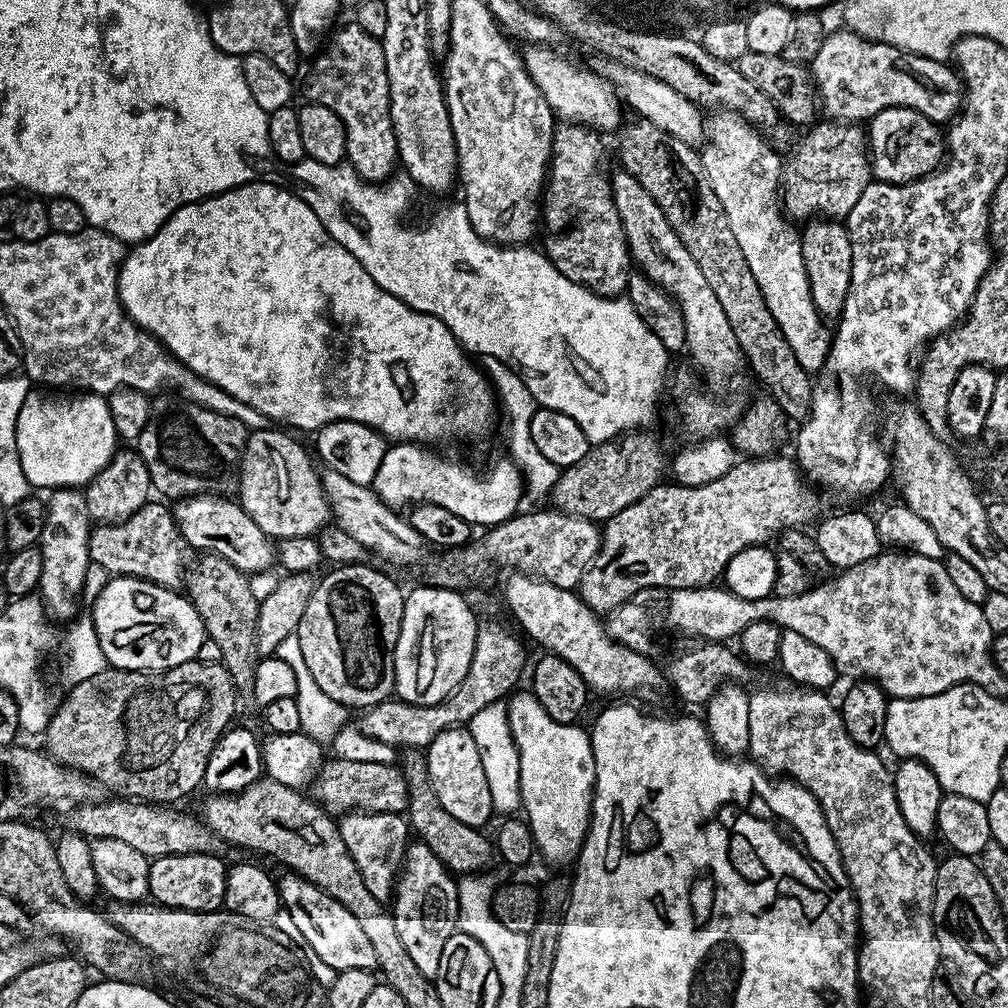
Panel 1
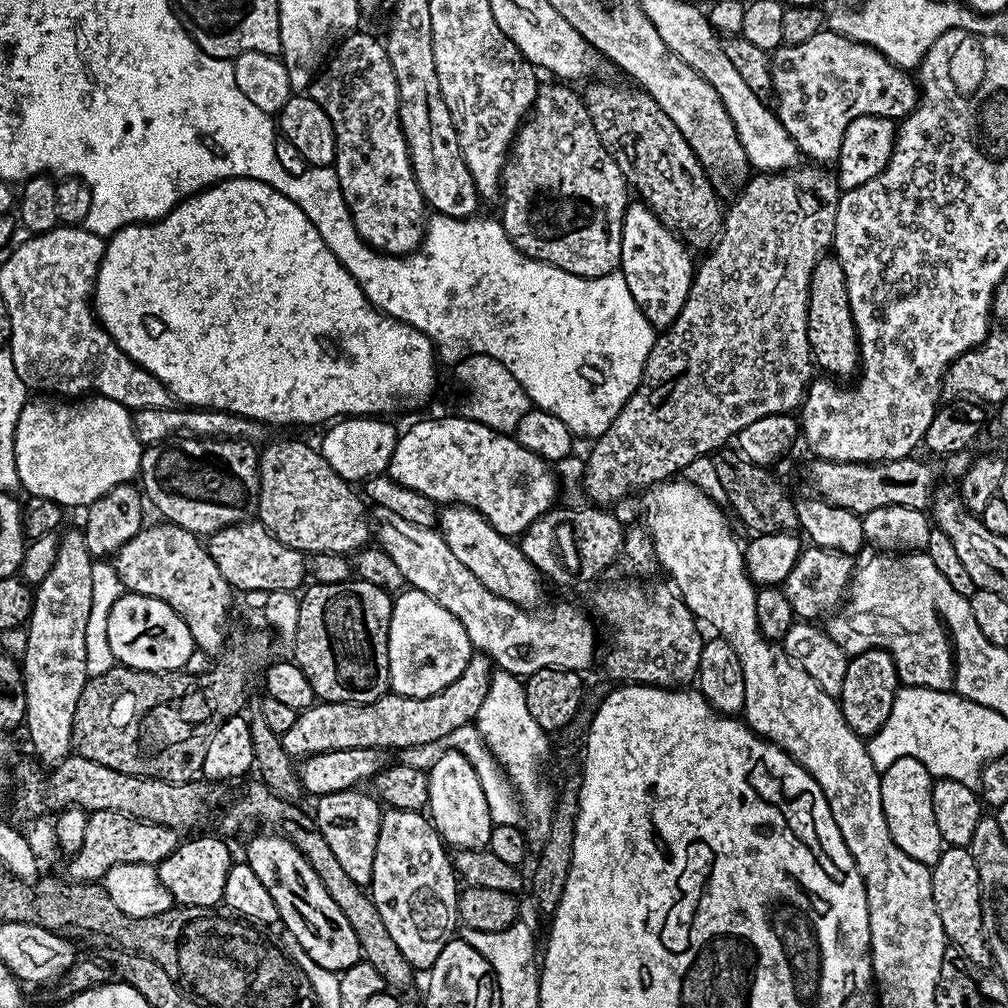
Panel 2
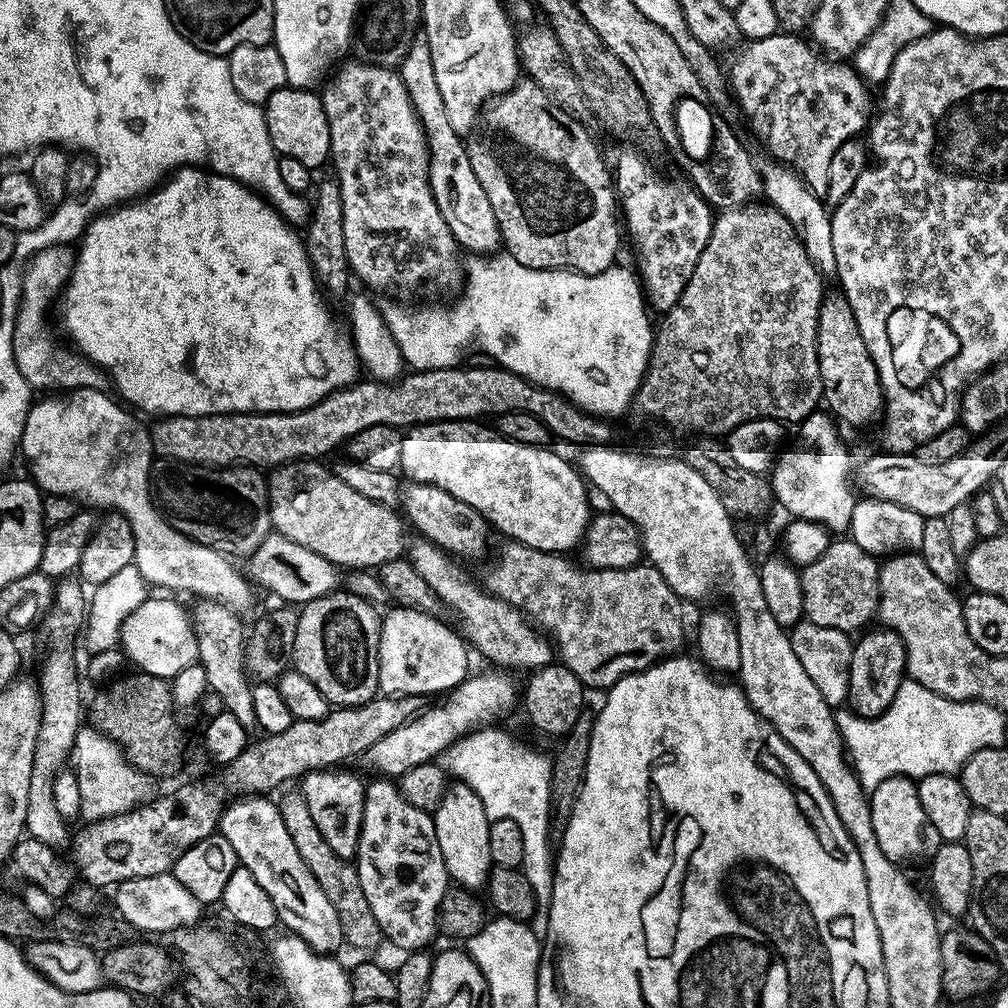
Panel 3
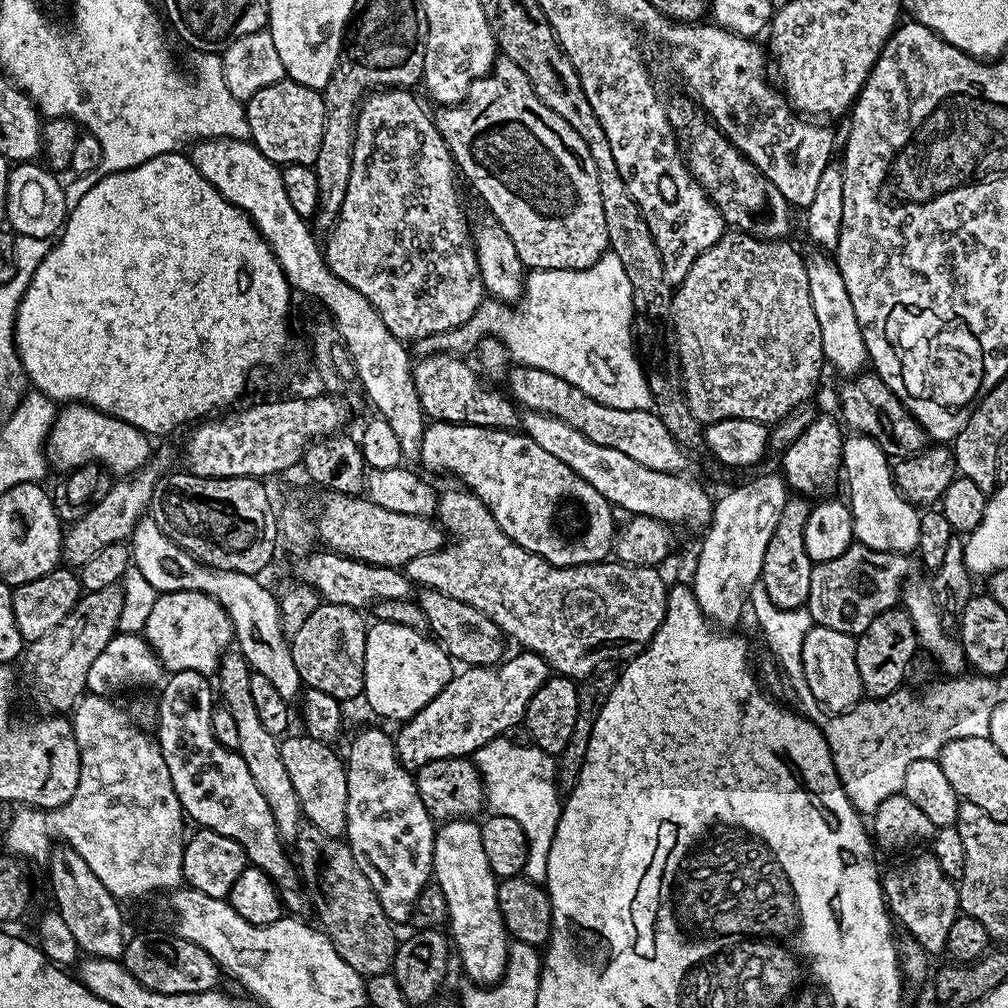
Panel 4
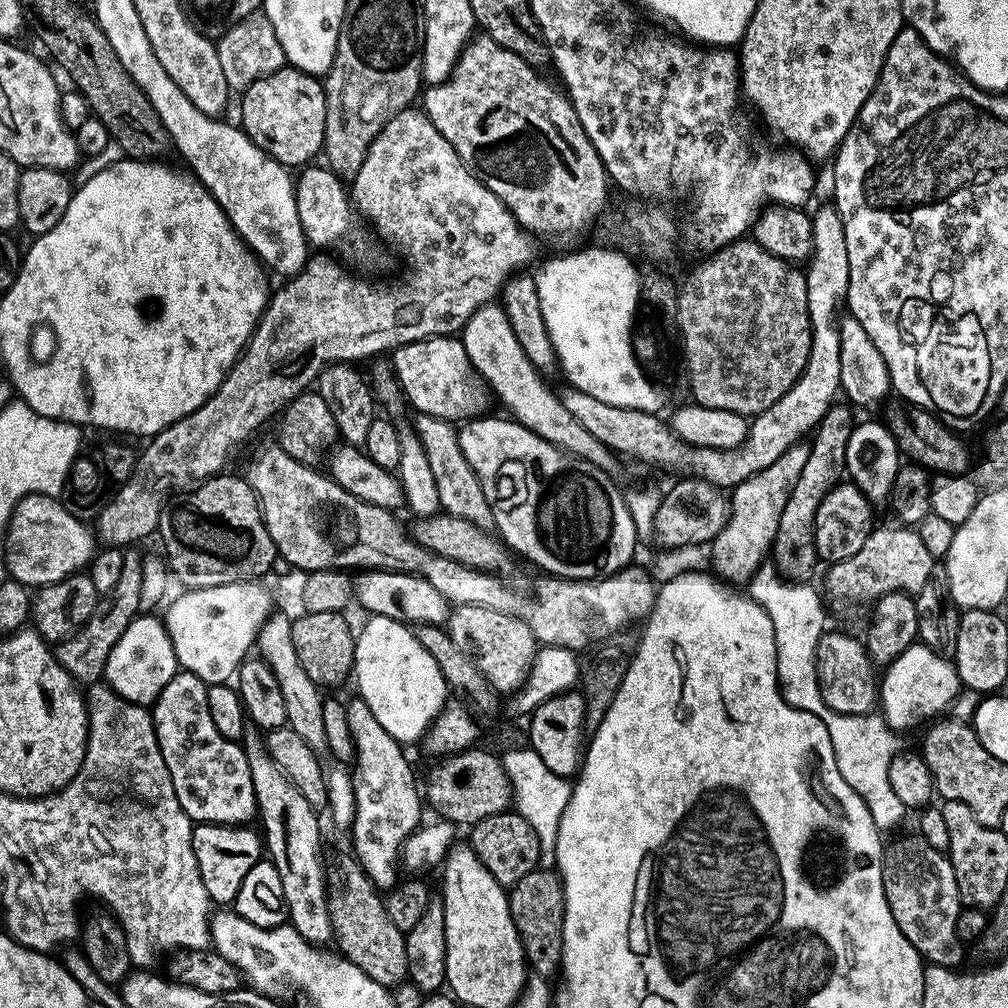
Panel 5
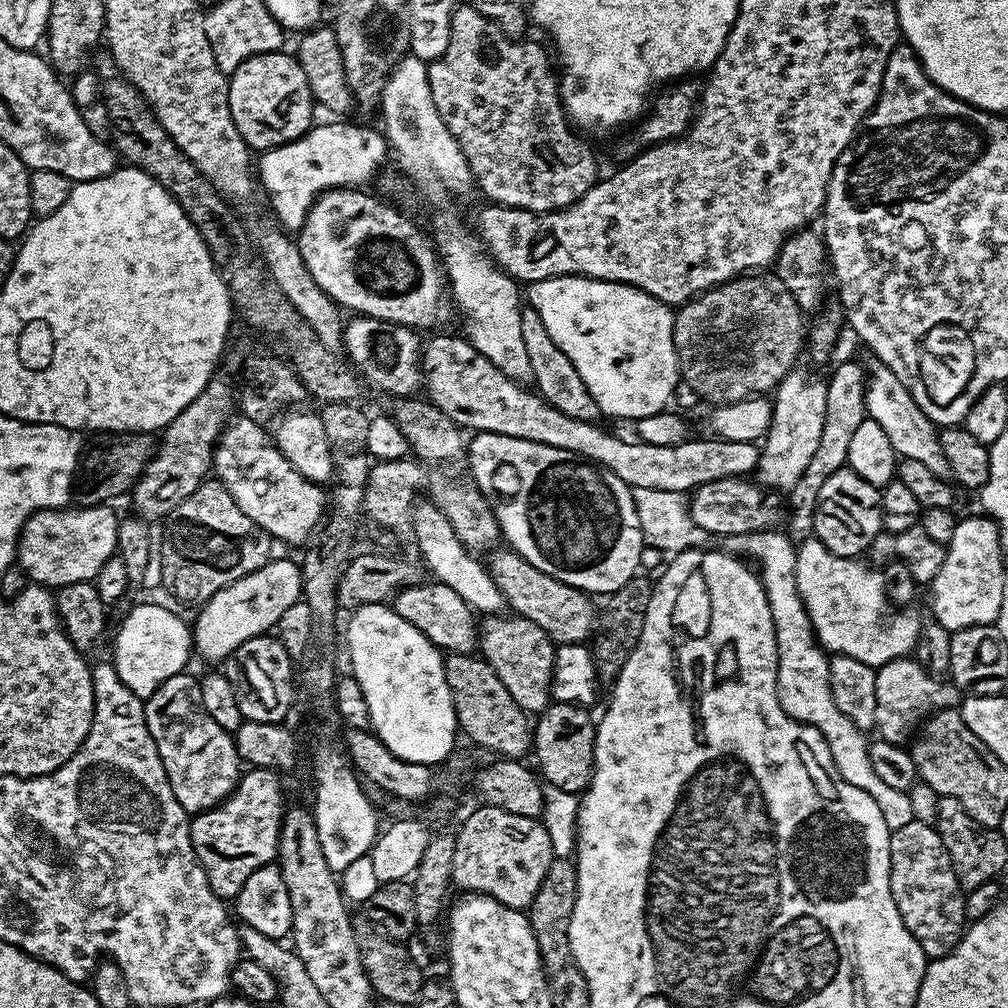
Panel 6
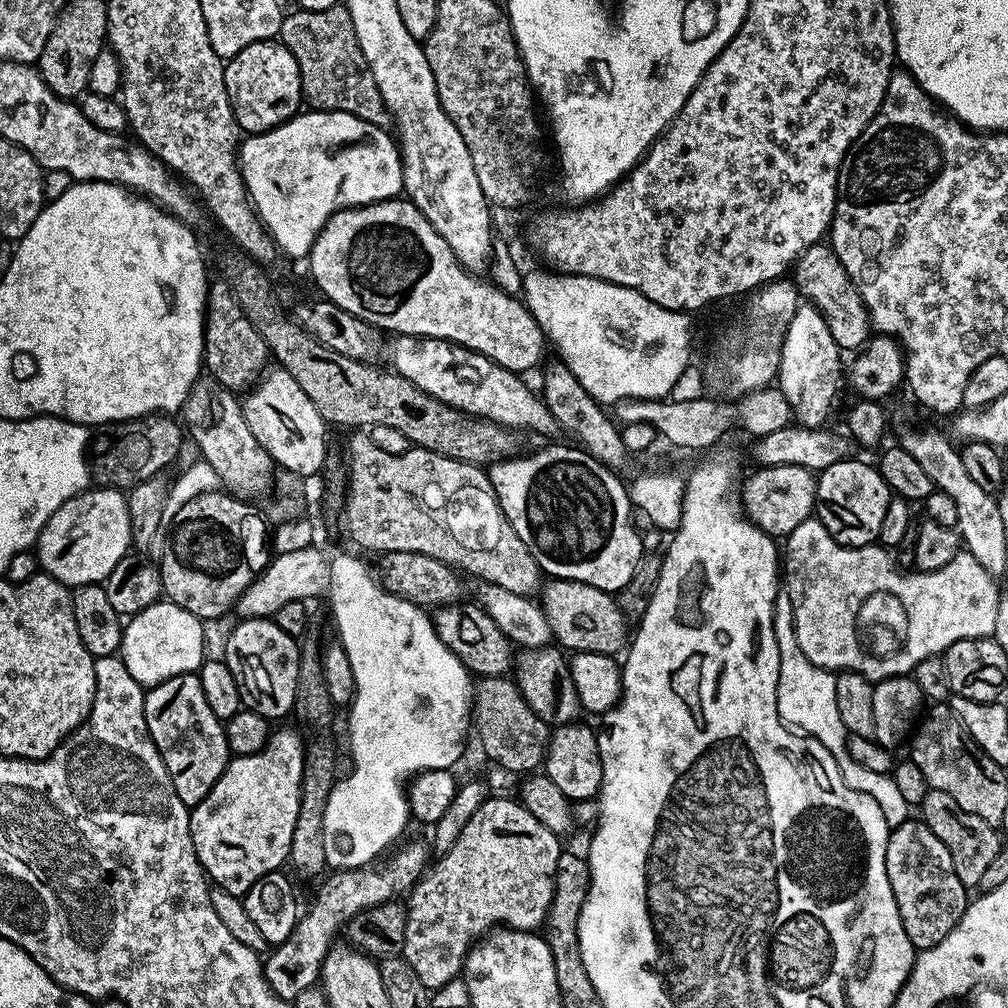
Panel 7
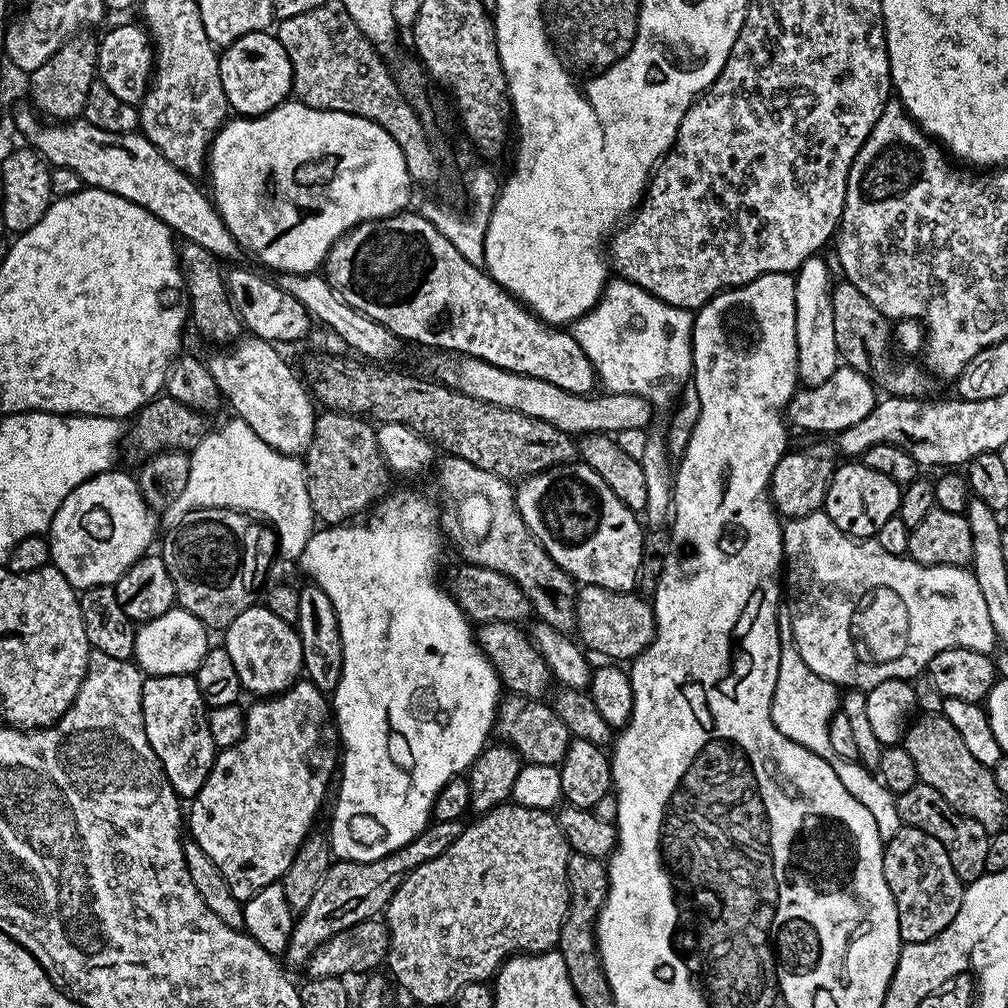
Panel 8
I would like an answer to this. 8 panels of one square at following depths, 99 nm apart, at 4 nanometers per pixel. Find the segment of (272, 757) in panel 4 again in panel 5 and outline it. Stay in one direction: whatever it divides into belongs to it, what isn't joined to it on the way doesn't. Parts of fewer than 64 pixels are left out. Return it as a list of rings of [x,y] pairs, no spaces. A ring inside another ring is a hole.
[[[259,731],[245,732],[242,747],[246,754],[246,762],[250,762],[250,778],[254,782],[258,820],[259,823],[264,823],[262,840],[266,845],[266,856],[282,878],[282,891],[286,894],[290,927],[298,930],[298,934],[302,934],[302,938],[306,938],[311,944],[327,945],[327,940],[329,943],[333,939],[332,919],[328,909],[326,867],[324,868],[324,860],[320,857],[320,820],[316,817],[319,816],[317,809],[313,808],[312,803],[300,793],[298,786],[294,786],[294,782],[278,766],[278,762],[274,762],[274,758],[270,758],[270,750],[266,746],[265,737]]]

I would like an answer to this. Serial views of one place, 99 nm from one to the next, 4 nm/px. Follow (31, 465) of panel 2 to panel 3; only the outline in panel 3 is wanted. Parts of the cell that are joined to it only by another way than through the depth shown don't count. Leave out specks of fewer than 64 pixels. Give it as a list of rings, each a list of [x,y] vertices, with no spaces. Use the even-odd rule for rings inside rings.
[[[78,388],[72,393],[72,410],[62,398],[48,398],[33,403],[23,426],[20,452],[30,466],[29,475],[38,488],[47,495],[72,496],[84,502],[110,504],[130,522],[134,533],[135,558],[133,563],[145,583],[178,592],[198,594],[201,599],[217,600],[236,612],[246,614],[254,604],[255,591],[248,578],[232,566],[233,561],[212,547],[202,546],[182,535],[156,507],[151,493],[151,475],[154,467],[152,437],[114,398],[96,388]]]

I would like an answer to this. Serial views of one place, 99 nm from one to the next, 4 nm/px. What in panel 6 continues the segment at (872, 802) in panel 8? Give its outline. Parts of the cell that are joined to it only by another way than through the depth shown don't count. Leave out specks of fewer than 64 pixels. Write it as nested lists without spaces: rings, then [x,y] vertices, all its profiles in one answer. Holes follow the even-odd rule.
[[[765,530],[748,532],[745,536],[728,537],[732,543],[741,543],[748,549],[748,556],[760,559],[758,575],[766,590],[766,598],[770,602],[770,614],[774,618],[776,645],[778,646],[778,670],[776,671],[776,693],[780,699],[782,710],[790,718],[803,724],[814,726],[826,738],[826,746],[830,746],[830,754],[834,758],[834,766],[838,774],[850,786],[858,786],[858,790],[866,790],[874,802],[878,802],[878,810],[882,810],[882,818],[886,818],[886,826],[895,830],[906,826],[912,820],[910,798],[907,792],[890,790],[878,774],[874,774],[874,766],[870,766],[870,743],[865,729],[854,726],[838,706],[834,706],[834,694],[830,694],[830,674],[828,673],[829,657],[823,648],[816,643],[816,632],[808,617],[806,606],[798,594],[794,566],[796,565],[796,549],[792,538],[784,530]]]

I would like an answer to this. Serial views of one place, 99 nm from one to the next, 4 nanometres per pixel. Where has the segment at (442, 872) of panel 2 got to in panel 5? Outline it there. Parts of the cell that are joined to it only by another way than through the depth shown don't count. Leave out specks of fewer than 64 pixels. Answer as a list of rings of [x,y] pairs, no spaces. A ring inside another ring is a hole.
[[[353,698],[346,705],[346,722],[356,747],[355,768],[351,773],[354,811],[350,835],[356,847],[354,855],[377,889],[387,890],[398,883],[396,868],[401,863],[404,840],[422,824],[422,792],[418,784],[416,788],[416,776],[408,765],[405,745],[382,727],[364,700]]]

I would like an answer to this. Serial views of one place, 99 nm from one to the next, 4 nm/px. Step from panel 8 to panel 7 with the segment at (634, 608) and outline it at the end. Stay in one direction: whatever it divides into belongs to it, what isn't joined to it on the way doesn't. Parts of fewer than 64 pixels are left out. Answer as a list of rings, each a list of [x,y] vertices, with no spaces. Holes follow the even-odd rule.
[[[552,578],[543,585],[538,603],[544,610],[546,622],[550,622],[555,643],[569,653],[593,652],[616,656],[623,653],[629,643],[630,621],[622,614],[613,593],[598,590],[586,582]]]

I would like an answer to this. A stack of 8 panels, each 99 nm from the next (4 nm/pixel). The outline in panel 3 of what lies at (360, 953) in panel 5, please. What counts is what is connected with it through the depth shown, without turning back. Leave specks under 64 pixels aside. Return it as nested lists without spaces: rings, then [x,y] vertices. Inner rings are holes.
[[[303,791],[286,793],[281,800],[278,800],[278,807],[294,847],[298,850],[298,854],[302,854],[302,862],[310,866],[310,874],[318,878],[318,886],[322,886],[326,898],[330,898],[330,906],[334,906],[334,911],[338,914],[344,944],[352,948],[378,947],[380,940],[382,944],[378,918],[374,918],[374,910],[370,910],[370,902],[366,902],[366,890],[362,890],[362,882],[358,882],[355,863],[352,860],[344,860],[338,854],[334,854],[334,850],[330,850],[326,838],[322,838],[322,830],[318,830],[314,817],[310,814],[310,806],[306,806]]]

